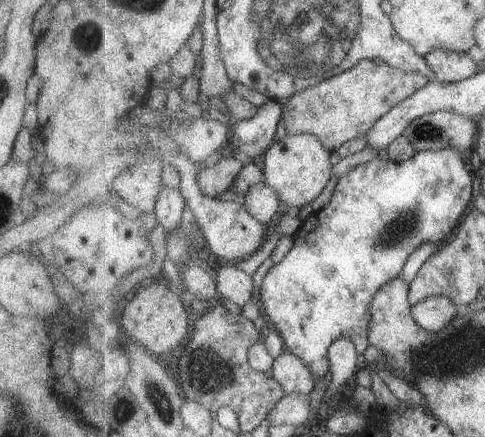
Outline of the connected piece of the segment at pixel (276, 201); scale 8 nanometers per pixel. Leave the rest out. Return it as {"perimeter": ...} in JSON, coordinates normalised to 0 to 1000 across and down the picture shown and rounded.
{"perimeter":[[[548,416],[526,423],[511,437],[505,460],[507,478],[540,510],[553,510],[565,501],[569,487],[581,485],[588,471],[577,460],[577,446],[569,428]]]}

